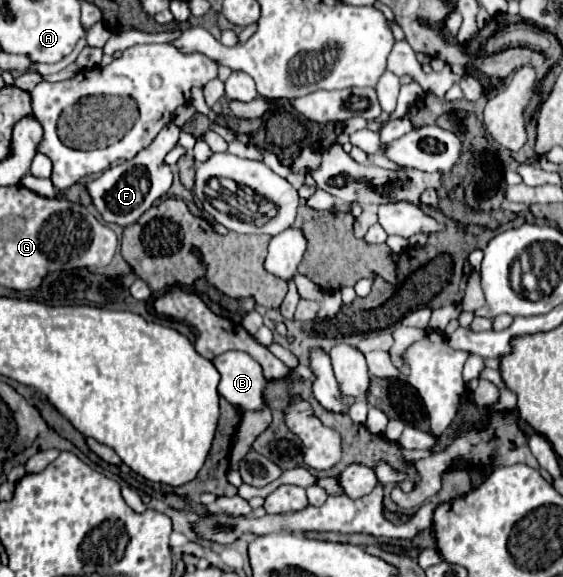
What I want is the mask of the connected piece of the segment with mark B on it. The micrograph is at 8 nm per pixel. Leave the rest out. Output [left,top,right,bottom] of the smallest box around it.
[213,350,269,410]

